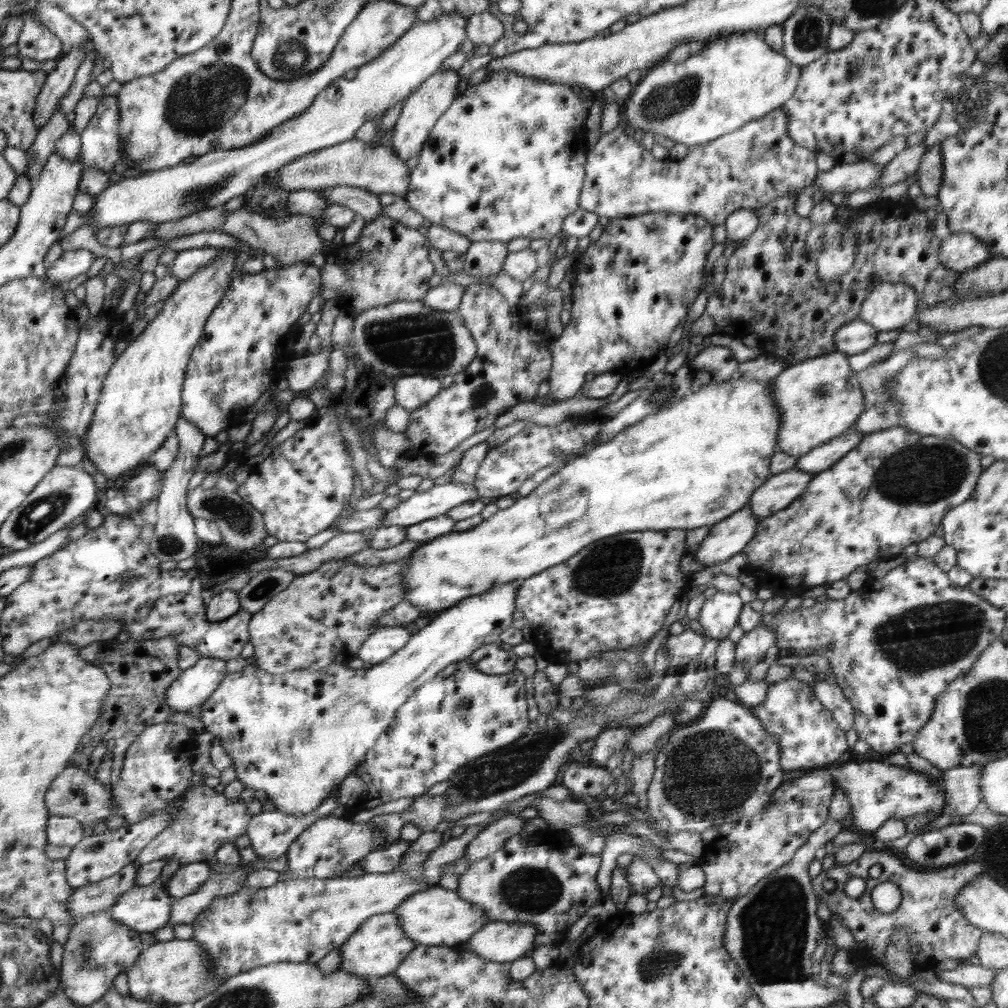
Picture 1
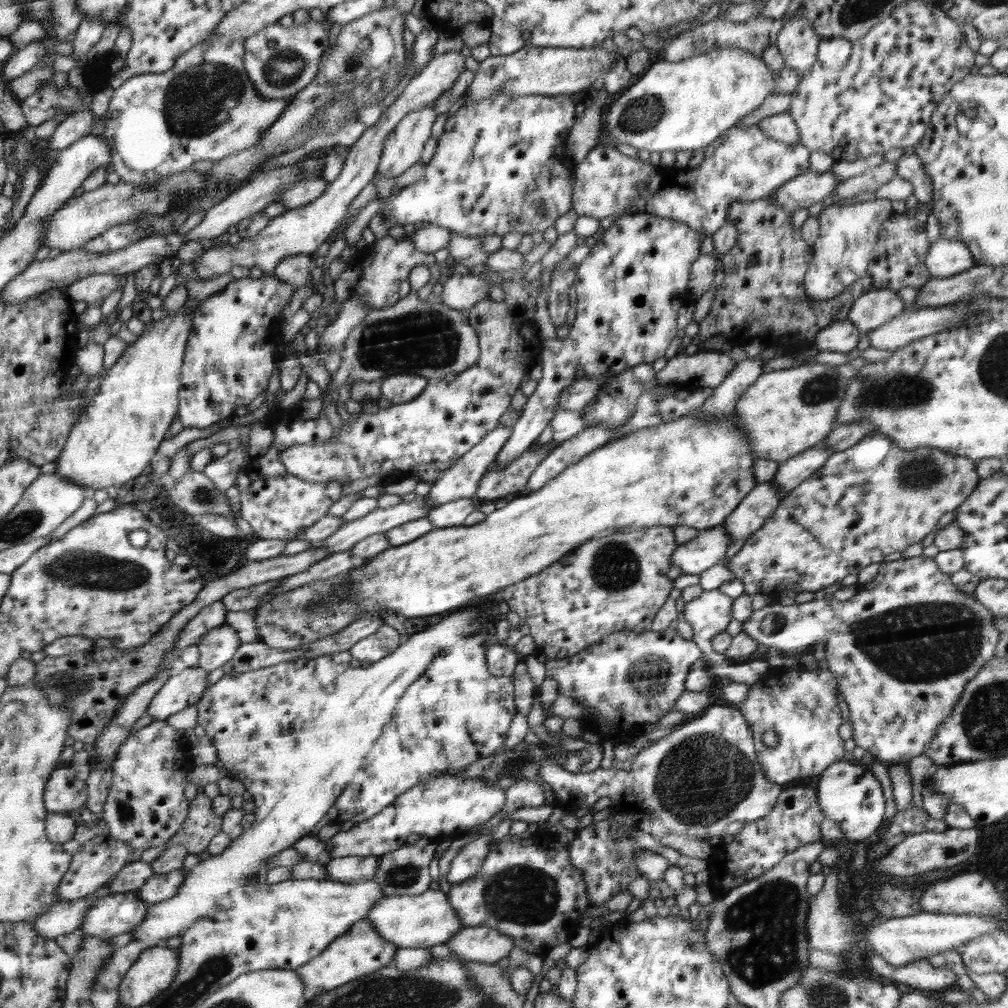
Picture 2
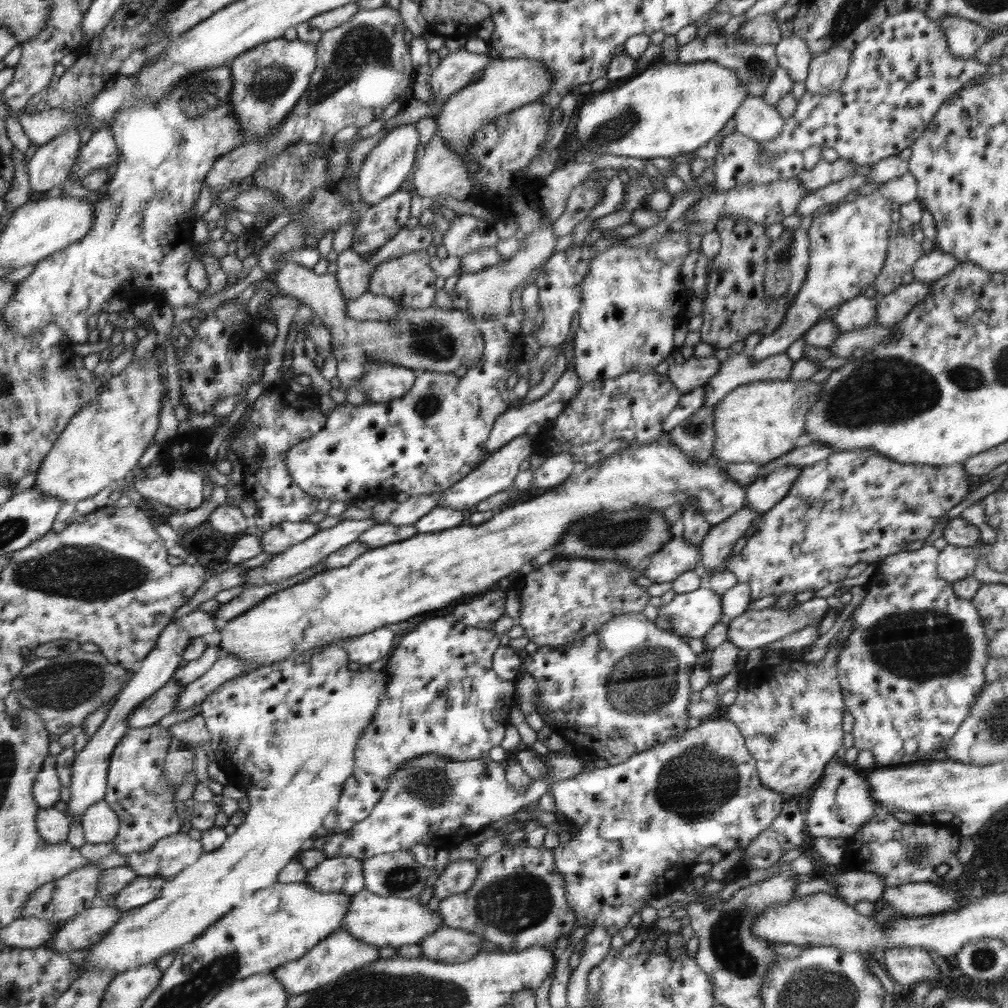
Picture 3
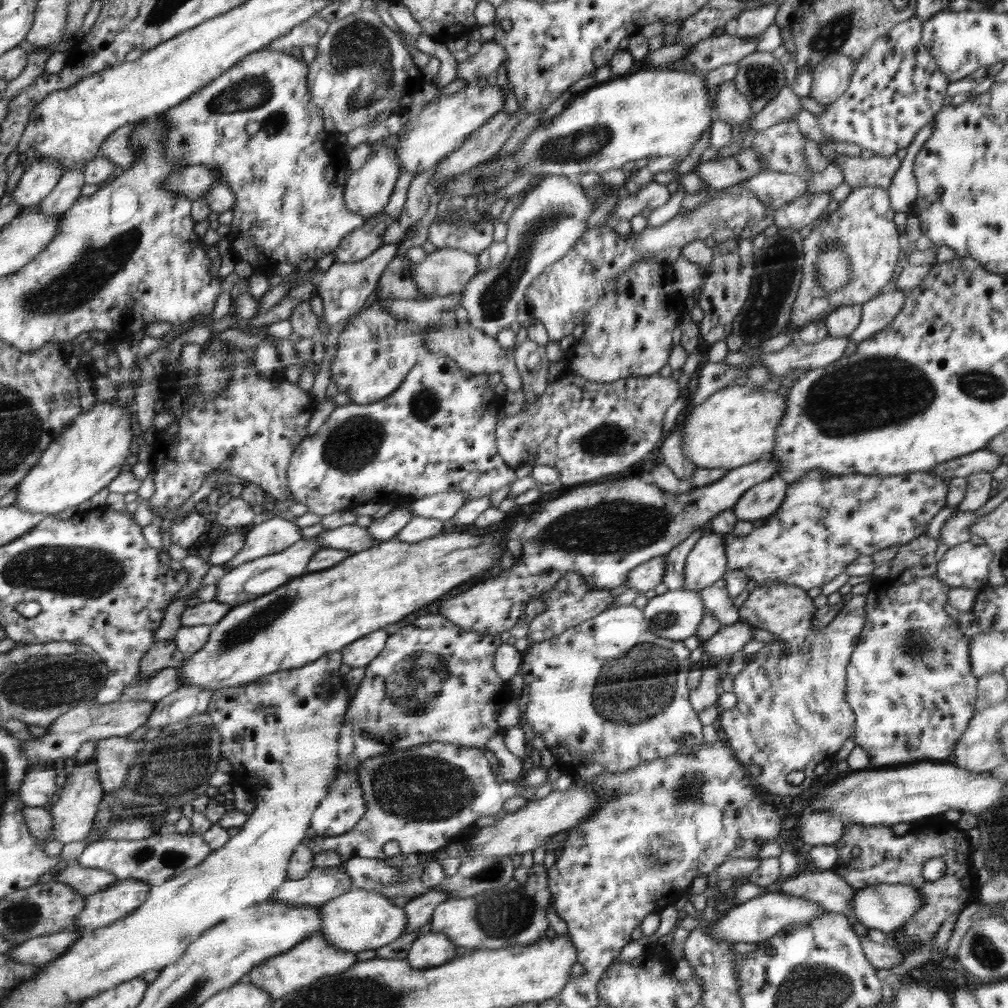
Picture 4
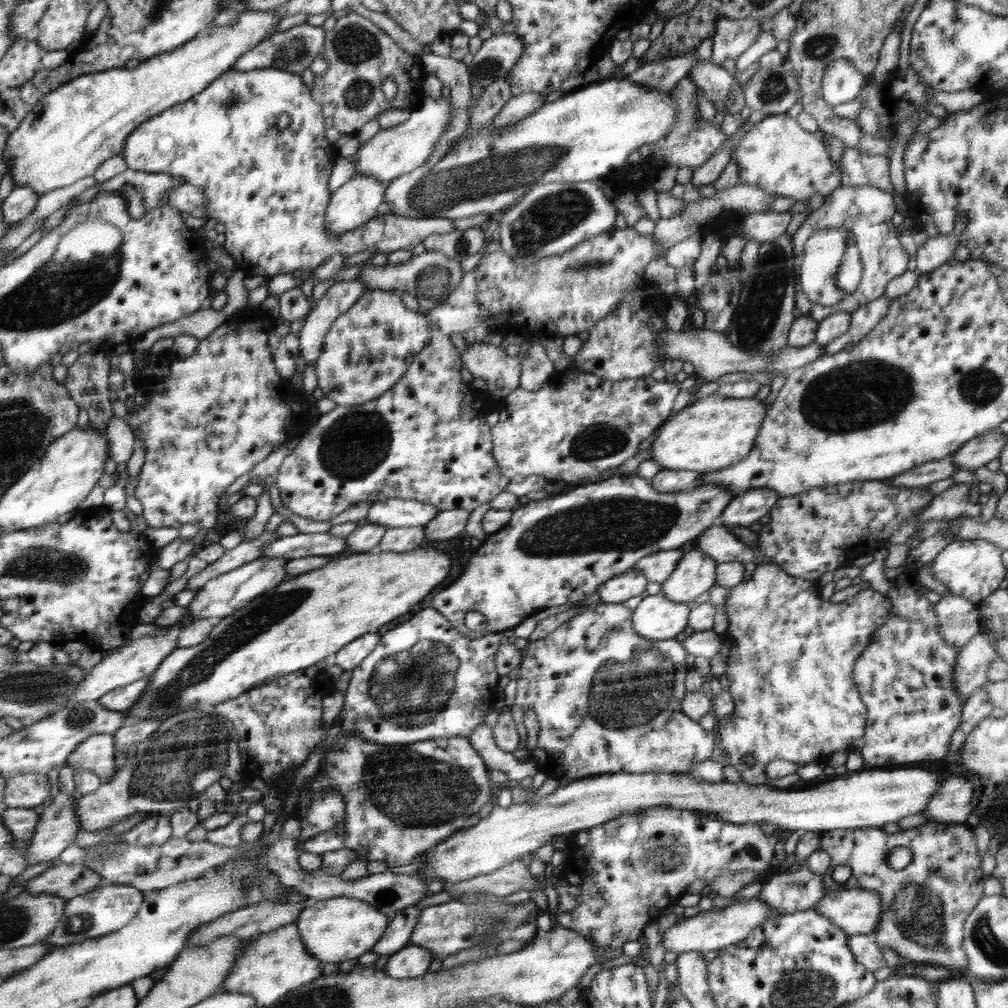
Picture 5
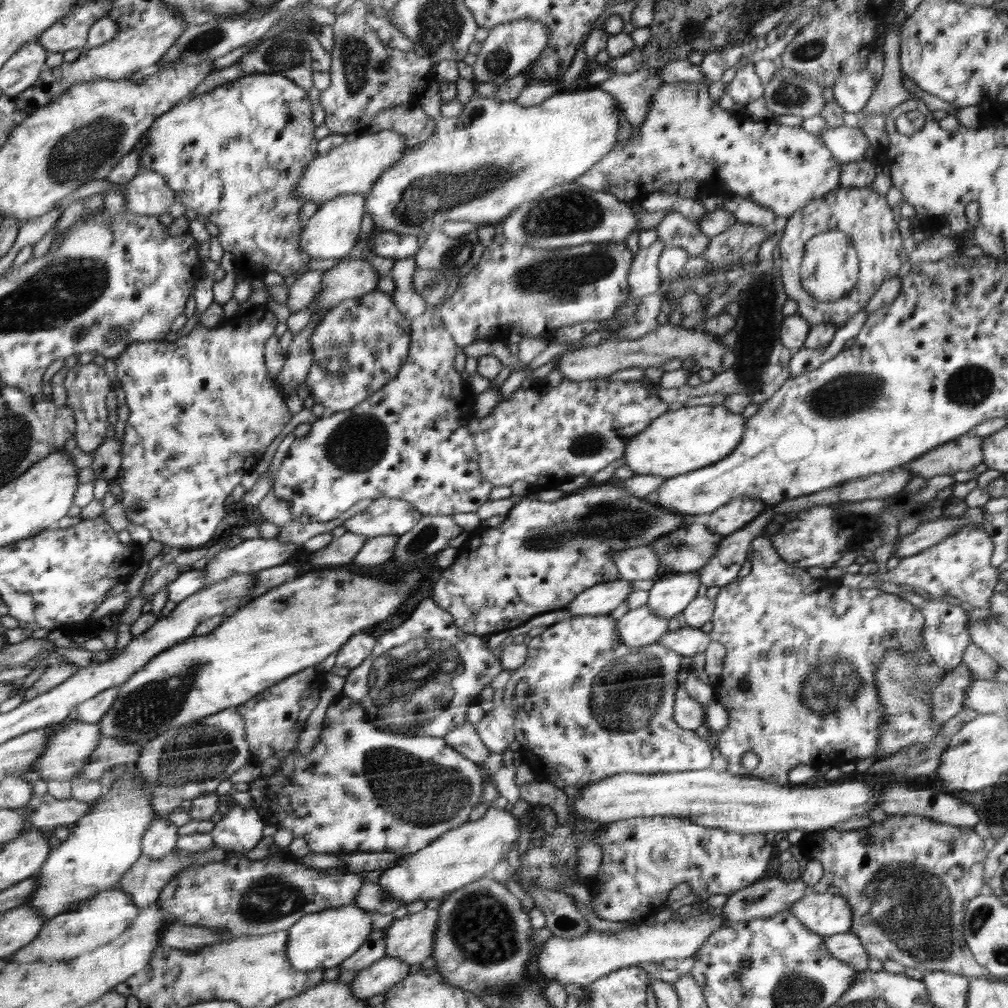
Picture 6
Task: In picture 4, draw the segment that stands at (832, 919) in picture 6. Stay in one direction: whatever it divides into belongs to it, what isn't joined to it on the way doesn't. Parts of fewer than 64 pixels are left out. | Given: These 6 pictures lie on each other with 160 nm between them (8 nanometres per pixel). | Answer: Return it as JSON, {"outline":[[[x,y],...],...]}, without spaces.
{"outline":[[[884,884],[864,887],[853,896],[852,912],[854,916],[865,924],[865,927],[878,928],[884,933],[898,929],[906,921],[910,920],[923,907],[923,898],[916,887],[904,884]]]}

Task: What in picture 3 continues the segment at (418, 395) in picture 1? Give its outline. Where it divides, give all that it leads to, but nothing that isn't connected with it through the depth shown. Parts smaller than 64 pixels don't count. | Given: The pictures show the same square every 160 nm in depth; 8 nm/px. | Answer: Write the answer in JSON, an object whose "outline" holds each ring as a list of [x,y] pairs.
{"outline":[[[370,364],[367,375],[356,386],[362,389],[369,403],[386,403],[402,399],[412,390],[416,372],[394,364]]]}

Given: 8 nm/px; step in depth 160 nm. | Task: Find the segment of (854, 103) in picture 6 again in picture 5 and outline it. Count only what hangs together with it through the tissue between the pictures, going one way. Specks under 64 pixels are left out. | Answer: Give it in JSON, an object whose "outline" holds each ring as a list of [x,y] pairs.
{"outline":[[[836,59],[828,63],[821,78],[823,100],[831,107],[854,101],[866,78],[849,60]]]}

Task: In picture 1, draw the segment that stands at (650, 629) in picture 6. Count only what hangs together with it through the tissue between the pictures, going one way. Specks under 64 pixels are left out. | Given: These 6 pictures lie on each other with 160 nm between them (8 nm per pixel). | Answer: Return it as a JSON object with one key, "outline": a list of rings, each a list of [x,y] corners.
{"outline":[[[736,592],[716,593],[704,601],[697,620],[704,629],[705,640],[723,639],[738,624],[739,616],[744,608],[740,596]]]}

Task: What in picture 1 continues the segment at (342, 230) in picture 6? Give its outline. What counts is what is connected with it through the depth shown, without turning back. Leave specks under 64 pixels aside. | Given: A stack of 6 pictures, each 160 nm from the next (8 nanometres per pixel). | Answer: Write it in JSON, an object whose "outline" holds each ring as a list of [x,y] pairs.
{"outline":[[[440,67],[434,75],[426,79],[422,86],[415,88],[403,101],[403,107],[398,122],[394,126],[394,134],[389,146],[395,150],[395,154],[403,161],[420,154],[423,144],[431,135],[432,128],[439,118],[448,110],[458,95],[458,70]]]}

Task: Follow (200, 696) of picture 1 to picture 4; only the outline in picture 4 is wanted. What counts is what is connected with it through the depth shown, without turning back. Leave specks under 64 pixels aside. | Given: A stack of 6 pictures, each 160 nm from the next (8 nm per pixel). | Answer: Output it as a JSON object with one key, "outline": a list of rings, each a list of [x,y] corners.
{"outline":[[[95,700],[88,703],[78,703],[55,724],[47,727],[47,731],[37,739],[28,739],[26,757],[30,760],[29,766],[39,760],[58,761],[60,759],[73,760],[79,748],[89,740],[110,739],[114,736],[127,736],[140,726],[148,723],[148,718],[158,704],[150,700],[118,700],[110,704],[98,704]]]}

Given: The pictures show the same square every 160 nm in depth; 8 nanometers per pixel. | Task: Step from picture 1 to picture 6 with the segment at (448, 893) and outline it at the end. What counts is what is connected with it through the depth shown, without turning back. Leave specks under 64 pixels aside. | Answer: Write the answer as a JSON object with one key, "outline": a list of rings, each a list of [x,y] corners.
{"outline":[[[342,904],[336,908],[329,908],[322,912],[313,912],[303,916],[287,932],[290,933],[289,958],[296,970],[326,970],[333,966],[339,966],[368,940],[372,932],[372,921],[370,917],[356,904]]]}

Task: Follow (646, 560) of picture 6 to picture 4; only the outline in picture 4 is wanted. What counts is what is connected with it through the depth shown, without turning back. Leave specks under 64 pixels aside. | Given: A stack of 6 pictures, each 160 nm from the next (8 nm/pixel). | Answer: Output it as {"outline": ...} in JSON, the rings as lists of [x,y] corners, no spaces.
{"outline":[[[709,522],[709,524],[705,524],[703,528],[691,532],[684,542],[681,542],[678,546],[672,548],[670,552],[665,554],[667,559],[665,560],[665,573],[662,582],[666,584],[670,591],[683,588],[686,557],[692,548],[694,548],[698,539],[710,530],[711,526]]]}

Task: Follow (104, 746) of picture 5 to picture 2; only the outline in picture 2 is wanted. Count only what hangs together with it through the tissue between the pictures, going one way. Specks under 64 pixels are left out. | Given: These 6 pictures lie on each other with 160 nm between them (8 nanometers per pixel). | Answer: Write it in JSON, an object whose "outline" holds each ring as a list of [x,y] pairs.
{"outline":[[[155,720],[133,732],[119,748],[111,764],[112,780],[102,809],[102,820],[114,840],[128,843],[135,851],[146,851],[168,843],[188,813],[184,798],[186,776],[192,770],[192,756],[188,754],[189,735],[172,728],[166,720]]]}

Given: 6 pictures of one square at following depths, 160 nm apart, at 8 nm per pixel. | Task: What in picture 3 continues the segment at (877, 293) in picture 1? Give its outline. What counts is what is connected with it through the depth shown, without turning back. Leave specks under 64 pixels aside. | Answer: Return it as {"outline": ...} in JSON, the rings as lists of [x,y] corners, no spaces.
{"outline":[[[864,294],[843,302],[838,311],[834,314],[833,321],[838,325],[838,329],[842,330],[842,333],[851,332],[860,328],[871,325],[875,317],[875,308],[877,305],[877,296],[866,297]]]}

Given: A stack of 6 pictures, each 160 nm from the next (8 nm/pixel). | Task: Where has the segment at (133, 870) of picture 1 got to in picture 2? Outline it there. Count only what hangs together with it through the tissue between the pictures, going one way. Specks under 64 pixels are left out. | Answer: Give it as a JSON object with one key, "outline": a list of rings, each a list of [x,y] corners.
{"outline":[[[103,886],[90,896],[56,902],[48,912],[32,919],[31,924],[38,929],[39,936],[43,936],[46,940],[55,940],[56,937],[62,937],[79,929],[83,918],[93,904],[97,903],[99,898],[108,895],[110,895],[110,889],[108,886]]]}

